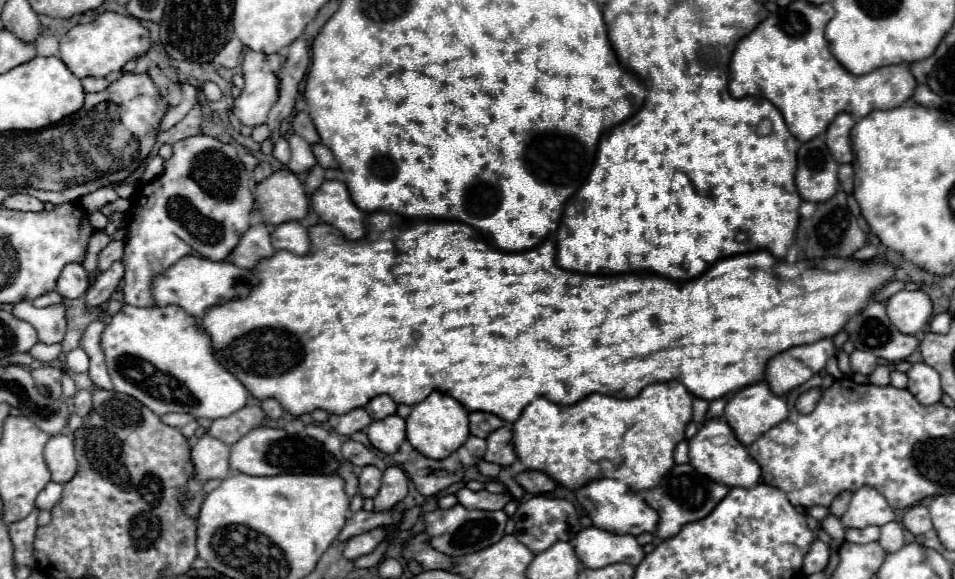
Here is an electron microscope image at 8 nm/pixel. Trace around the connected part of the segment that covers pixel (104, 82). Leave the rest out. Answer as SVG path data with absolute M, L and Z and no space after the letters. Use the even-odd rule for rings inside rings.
M85 77L81 83L85 87L85 93L95 93L95 91L107 89L111 85L111 79L109 77Z

